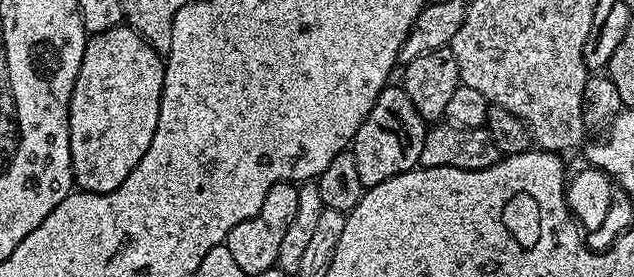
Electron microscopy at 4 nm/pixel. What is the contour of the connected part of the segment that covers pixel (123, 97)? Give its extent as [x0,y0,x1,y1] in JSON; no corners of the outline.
[68,28,165,192]

